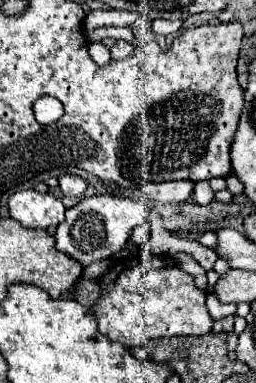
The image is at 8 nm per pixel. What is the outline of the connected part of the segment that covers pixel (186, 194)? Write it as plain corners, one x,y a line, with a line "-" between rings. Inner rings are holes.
174,180
174,182
146,184
142,190
150,200
154,200
158,204
180,204
190,198
192,188
194,188
194,182

